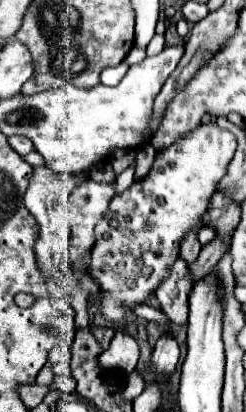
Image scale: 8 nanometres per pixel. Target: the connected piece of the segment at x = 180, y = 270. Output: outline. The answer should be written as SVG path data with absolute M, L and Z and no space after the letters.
M177 258L171 270L171 276L163 280L155 292L161 304L161 310L171 318L171 322L187 324L187 316L189 316L187 298L189 298L191 288L193 288L191 270L181 258Z

